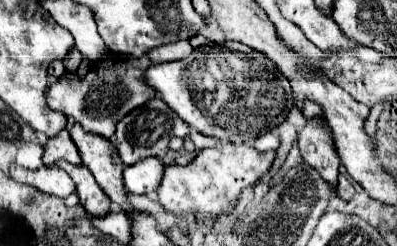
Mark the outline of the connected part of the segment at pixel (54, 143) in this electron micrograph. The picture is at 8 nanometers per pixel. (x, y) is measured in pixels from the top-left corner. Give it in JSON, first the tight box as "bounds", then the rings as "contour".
{"bounds":[43,130,81,166],"contour":[[[61,130],[61,134],[57,134],[55,138],[49,138],[49,142],[45,146],[43,164],[45,166],[53,166],[57,160],[67,160],[71,164],[81,164],[79,150],[73,144],[73,140],[69,138],[67,130]]]}

